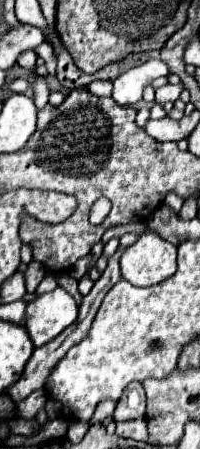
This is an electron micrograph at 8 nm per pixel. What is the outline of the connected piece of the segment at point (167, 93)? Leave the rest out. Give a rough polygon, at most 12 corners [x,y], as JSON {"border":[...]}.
{"border":[[183,84],[161,86],[155,91],[155,102],[163,106],[179,98]]}

